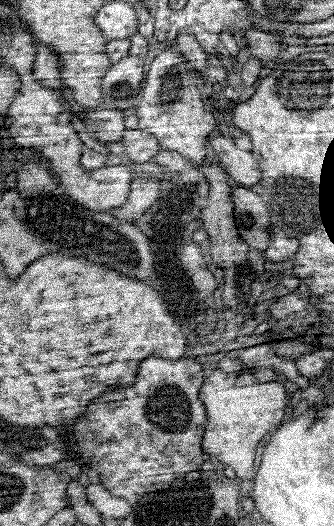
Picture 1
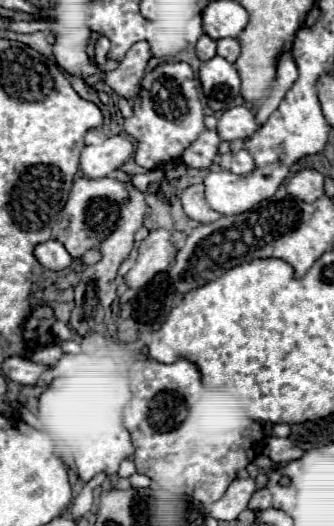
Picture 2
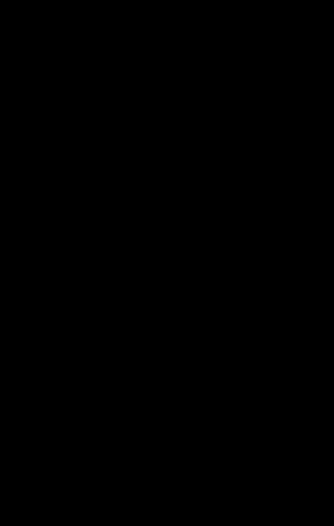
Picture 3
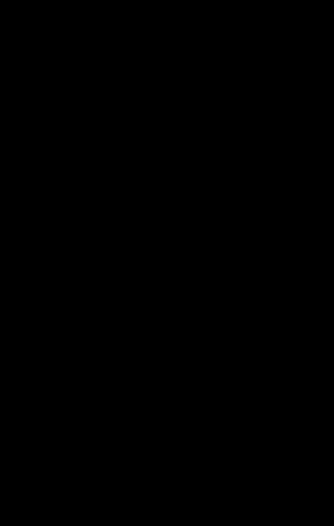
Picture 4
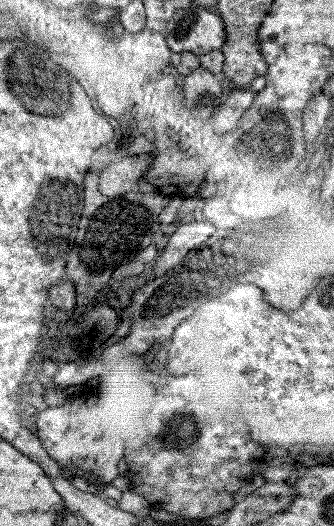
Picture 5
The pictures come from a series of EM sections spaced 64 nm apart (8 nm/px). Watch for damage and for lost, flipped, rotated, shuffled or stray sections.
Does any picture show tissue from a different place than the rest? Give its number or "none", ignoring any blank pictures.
none

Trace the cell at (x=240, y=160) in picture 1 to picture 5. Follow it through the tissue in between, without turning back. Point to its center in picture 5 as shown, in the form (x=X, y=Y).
(x=121, y=179)

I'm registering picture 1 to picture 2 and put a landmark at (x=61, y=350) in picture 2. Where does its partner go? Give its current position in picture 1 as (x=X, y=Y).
(x=273, y=342)

